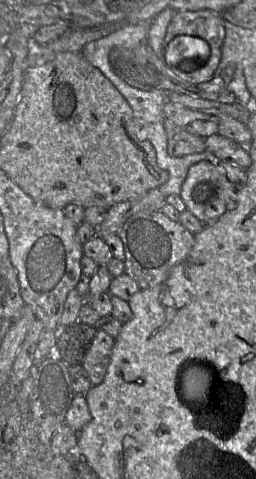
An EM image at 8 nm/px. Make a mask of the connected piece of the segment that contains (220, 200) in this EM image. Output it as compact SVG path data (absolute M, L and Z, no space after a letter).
M200 161L189 168L179 197L186 209L206 226L233 207L236 190L237 185L229 181L222 169Z

